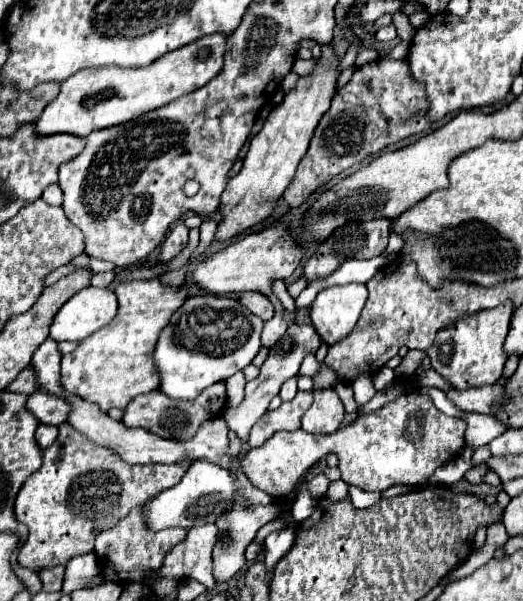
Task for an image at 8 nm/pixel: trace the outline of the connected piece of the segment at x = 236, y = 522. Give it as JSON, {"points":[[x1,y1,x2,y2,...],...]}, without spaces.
{"points":[[231,471,231,473,235,473,235,477,239,479,239,491,237,491,237,493,243,495,249,505,247,505,247,507,235,505,231,511,227,511,227,513,217,521,217,527,219,527,219,531,221,531,221,533,219,533,219,541,217,541,215,549,213,549,213,577,215,577,217,583,229,581,231,577,235,577,235,575,243,569,243,565,245,565,245,557,243,557,245,547,253,541,255,533,257,533,265,523,273,521,273,519,277,517,277,513,279,513,279,505,275,503,273,497,269,497,267,493,259,491,257,487,253,487,253,485,249,483,249,479,247,479,241,471]]}

